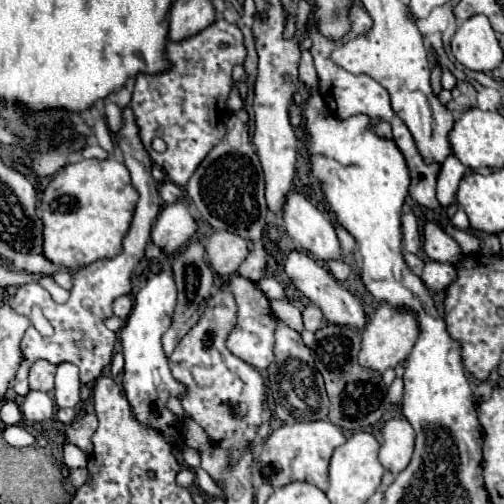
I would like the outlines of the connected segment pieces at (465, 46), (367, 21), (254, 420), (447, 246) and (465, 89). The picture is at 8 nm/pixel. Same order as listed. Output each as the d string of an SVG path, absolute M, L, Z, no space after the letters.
M483 15L469 17L453 35L451 49L455 59L473 71L489 73L499 67L503 49L491 29L491 23Z
M357 5L349 7L349 19L351 19L351 29L349 29L349 35L351 35L351 37L369 31L371 25L373 25L369 13L367 13L363 7L357 7Z
M219 289L209 297L207 307L195 327L175 347L173 355L169 357L169 365L173 377L183 381L189 389L189 393L181 399L187 417L199 423L215 445L229 449L237 461L245 445L255 439L261 425L265 385L259 371L235 357L225 345L229 333L235 329L235 319L237 305L231 291Z
M437 223L425 225L425 253L429 259L439 263L459 263L463 257L463 251L459 243L449 237Z
M459 81L457 87L453 89L453 101L447 105L447 109L453 113L463 113L475 105L477 105L477 91L473 89L471 83Z

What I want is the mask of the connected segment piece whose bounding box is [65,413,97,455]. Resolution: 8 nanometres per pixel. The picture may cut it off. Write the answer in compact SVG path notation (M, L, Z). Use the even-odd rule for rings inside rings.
M87 413L83 419L77 419L71 425L67 425L67 431L65 431L67 441L71 441L73 445L77 445L79 449L83 449L89 455L93 449L91 435L95 433L95 425L97 425L95 413Z

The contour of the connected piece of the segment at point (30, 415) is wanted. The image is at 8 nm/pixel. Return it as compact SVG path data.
M31 391L25 397L21 413L23 413L25 421L31 421L31 423L49 421L51 415L53 415L53 399L51 399L51 395L43 393L43 391Z

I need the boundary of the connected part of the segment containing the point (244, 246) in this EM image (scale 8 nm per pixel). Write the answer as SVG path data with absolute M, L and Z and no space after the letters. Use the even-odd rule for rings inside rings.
M217 231L207 241L209 263L215 269L215 273L223 277L233 275L239 269L239 265L245 261L247 253L249 253L249 243L235 233Z

